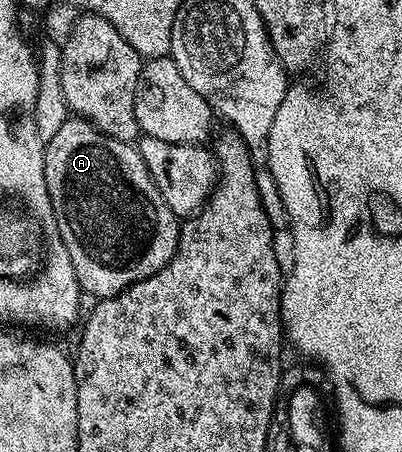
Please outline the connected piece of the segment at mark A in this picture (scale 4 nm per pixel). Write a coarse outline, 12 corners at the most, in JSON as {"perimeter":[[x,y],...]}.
{"perimeter":[[69,117],[45,142],[85,296],[174,257],[181,220],[133,144]]}

